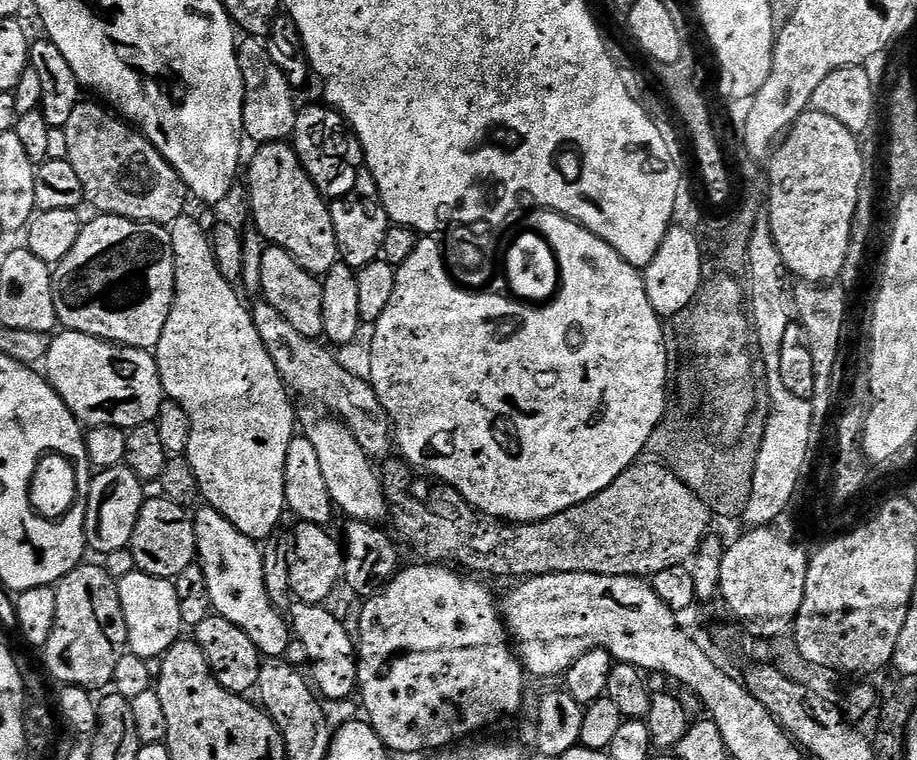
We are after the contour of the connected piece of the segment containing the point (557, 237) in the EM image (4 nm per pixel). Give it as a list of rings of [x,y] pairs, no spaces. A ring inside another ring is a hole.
[[[545,214],[536,216],[534,223],[537,228],[544,229],[544,234],[548,235],[548,244],[544,244],[544,240],[540,240],[540,232],[536,232],[536,228],[520,228],[520,233],[507,245],[505,256],[495,263],[494,267],[496,267],[497,273],[495,272],[494,290],[469,290],[459,283],[456,285],[452,281],[451,274],[448,273],[449,265],[446,263],[446,252],[441,241],[439,244],[436,238],[417,239],[414,254],[410,254],[410,258],[406,258],[406,262],[402,262],[397,267],[394,295],[390,297],[390,306],[386,306],[386,314],[382,314],[382,318],[378,318],[371,329],[371,332],[373,331],[372,353],[368,356],[368,372],[366,371],[367,379],[371,383],[374,394],[378,394],[378,402],[382,402],[386,414],[392,420],[394,444],[398,452],[400,448],[399,455],[407,460],[413,469],[419,470],[421,468],[422,471],[437,476],[442,483],[449,484],[464,499],[463,503],[465,505],[475,508],[478,512],[496,516],[499,520],[511,520],[518,524],[529,524],[535,520],[545,520],[554,514],[562,514],[562,510],[570,510],[570,506],[578,506],[582,502],[594,498],[594,494],[606,490],[606,486],[610,486],[610,482],[617,480],[623,472],[645,455],[644,447],[647,439],[650,438],[650,434],[654,433],[655,427],[658,426],[664,416],[665,409],[670,404],[670,399],[668,399],[668,380],[670,384],[668,348],[664,345],[664,328],[660,325],[663,324],[662,317],[654,310],[654,306],[650,306],[650,298],[646,298],[646,286],[644,285],[641,269],[635,268],[630,262],[626,262],[605,240],[598,238],[593,232],[586,230],[580,223],[569,219],[567,216],[558,217],[557,215]],[[496,293],[506,296],[508,300],[496,300]]]

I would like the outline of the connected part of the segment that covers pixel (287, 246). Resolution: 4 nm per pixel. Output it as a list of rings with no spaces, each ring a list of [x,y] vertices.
[[[291,143],[261,144],[248,166],[248,196],[252,199],[255,231],[269,245],[290,253],[309,274],[323,278],[340,260],[338,238],[334,238],[334,222],[329,201],[320,195],[306,174],[296,149]]]

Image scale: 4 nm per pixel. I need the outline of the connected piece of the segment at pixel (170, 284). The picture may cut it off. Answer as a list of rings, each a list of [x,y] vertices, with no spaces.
[[[103,214],[95,217],[83,225],[78,234],[78,242],[74,242],[74,250],[62,258],[60,264],[55,265],[52,274],[52,293],[54,294],[54,310],[56,319],[67,331],[81,332],[87,336],[96,336],[99,340],[107,340],[117,346],[125,348],[143,348],[145,350],[155,349],[156,343],[162,338],[162,330],[166,330],[166,318],[170,318],[170,310],[176,293],[176,259],[172,249],[172,233],[167,227],[164,228],[160,222],[145,222],[144,220],[128,220],[125,216],[105,216]]]

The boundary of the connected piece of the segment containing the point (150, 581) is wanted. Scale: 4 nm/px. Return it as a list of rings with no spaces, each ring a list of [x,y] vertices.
[[[139,570],[126,574],[126,578],[122,578],[118,583],[122,614],[126,614],[128,652],[143,660],[164,657],[170,646],[177,644],[186,632],[182,622],[182,610],[178,607],[175,583]]]

